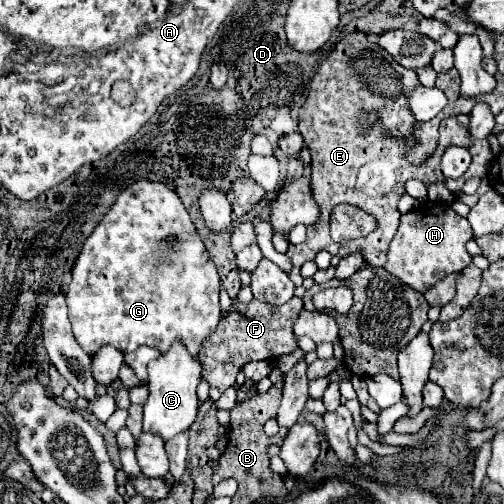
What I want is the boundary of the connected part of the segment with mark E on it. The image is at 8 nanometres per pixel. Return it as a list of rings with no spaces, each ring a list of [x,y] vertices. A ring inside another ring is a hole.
[[[352,32],[344,36],[328,54],[328,58],[318,66],[306,102],[298,112],[300,134],[306,146],[312,152],[312,190],[314,200],[320,204],[320,220],[306,228],[304,244],[290,244],[286,256],[292,262],[292,270],[288,275],[295,287],[302,286],[303,281],[296,281],[296,273],[306,260],[312,260],[320,250],[328,250],[332,256],[348,256],[360,250],[370,266],[384,266],[388,244],[392,242],[398,228],[398,200],[404,194],[404,182],[408,178],[418,178],[426,184],[432,184],[442,178],[440,158],[448,146],[462,146],[472,154],[472,164],[466,174],[458,180],[446,180],[450,192],[460,192],[468,178],[480,176],[486,178],[488,164],[492,162],[490,142],[488,140],[472,140],[468,136],[468,114],[458,114],[444,118],[440,124],[440,148],[436,148],[436,156],[422,164],[420,168],[412,168],[412,164],[404,164],[404,148],[408,148],[408,132],[412,132],[412,114],[404,104],[404,89],[412,90],[420,86],[416,73],[397,63],[392,66],[391,56],[382,51],[370,36],[362,32]],[[360,104],[368,104],[368,108],[380,108],[380,116],[384,116],[384,124],[376,128],[376,132],[368,132],[368,136],[356,136],[356,108]],[[340,202],[354,204],[364,212],[378,218],[378,228],[366,238],[334,242],[330,238],[329,222],[332,208]]]

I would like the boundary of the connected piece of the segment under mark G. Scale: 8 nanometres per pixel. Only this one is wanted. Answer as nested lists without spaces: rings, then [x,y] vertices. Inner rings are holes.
[[[138,180],[118,194],[102,222],[86,238],[64,296],[74,338],[90,356],[106,344],[122,352],[134,352],[140,346],[168,352],[172,340],[182,340],[188,352],[198,356],[200,344],[212,334],[220,320],[218,290],[220,278],[216,264],[210,260],[178,194],[162,182],[152,184],[152,190],[148,190],[148,180]]]

